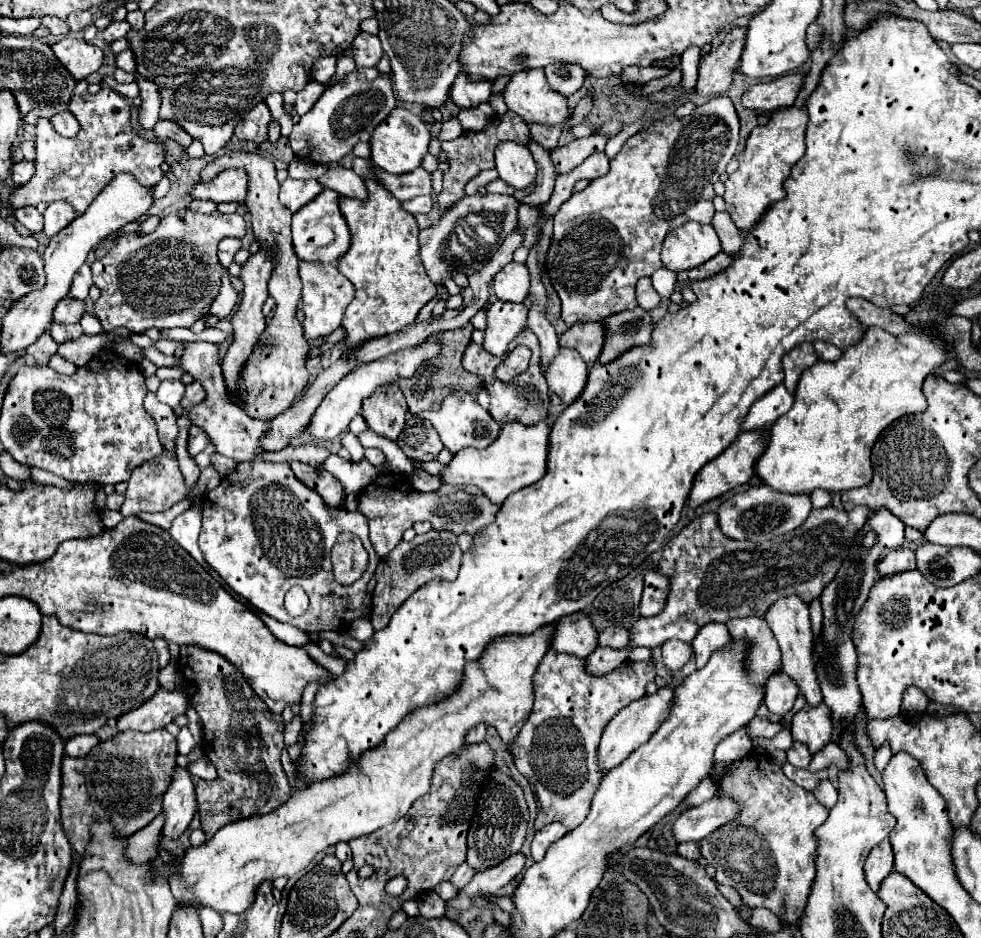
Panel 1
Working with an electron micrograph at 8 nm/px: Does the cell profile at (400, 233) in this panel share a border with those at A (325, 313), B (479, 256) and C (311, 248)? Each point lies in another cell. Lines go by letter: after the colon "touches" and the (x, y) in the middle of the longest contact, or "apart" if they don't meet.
A: touches (354, 289)
B: touches (426, 274)
C: touches (348, 229)

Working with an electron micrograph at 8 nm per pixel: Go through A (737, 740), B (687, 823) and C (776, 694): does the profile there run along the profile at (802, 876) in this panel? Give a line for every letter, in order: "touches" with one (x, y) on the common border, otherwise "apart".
A: touches (744, 756)
B: touches (728, 820)
C: apart

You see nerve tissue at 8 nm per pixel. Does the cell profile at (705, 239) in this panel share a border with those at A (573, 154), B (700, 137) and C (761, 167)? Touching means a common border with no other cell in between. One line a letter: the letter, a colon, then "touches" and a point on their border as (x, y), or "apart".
A: apart
B: touches (674, 230)
C: apart

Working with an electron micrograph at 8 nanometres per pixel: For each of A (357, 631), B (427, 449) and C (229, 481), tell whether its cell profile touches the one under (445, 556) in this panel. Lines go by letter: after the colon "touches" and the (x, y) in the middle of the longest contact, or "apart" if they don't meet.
A: touches (372, 624)
B: apart
C: touches (376, 567)

